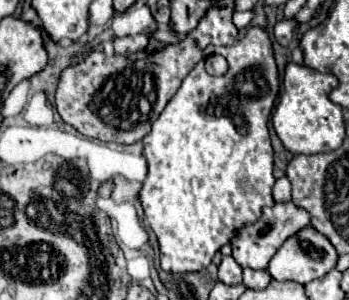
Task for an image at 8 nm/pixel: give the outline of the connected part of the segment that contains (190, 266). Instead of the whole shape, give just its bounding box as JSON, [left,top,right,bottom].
[141,27,279,273]

